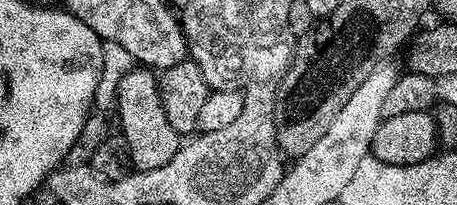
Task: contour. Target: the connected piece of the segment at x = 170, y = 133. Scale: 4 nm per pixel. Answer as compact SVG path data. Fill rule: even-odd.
M134 66L118 82L115 111L120 111L119 135L124 138L128 148L131 167L137 172L154 170L158 166L166 166L174 154L182 147L181 133L170 126L170 118L166 118L166 110L160 101L160 85L158 76L151 68Z

